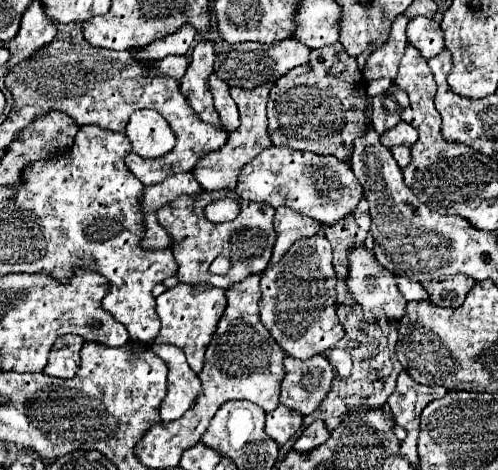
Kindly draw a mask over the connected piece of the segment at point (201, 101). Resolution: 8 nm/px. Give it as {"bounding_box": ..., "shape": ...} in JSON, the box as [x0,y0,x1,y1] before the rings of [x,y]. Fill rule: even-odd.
{"bounding_box":[180,41,222,127],"shape":[[[200,41],[192,51],[192,61],[186,69],[186,75],[180,81],[182,93],[188,97],[188,103],[192,109],[206,121],[216,127],[222,127],[220,117],[214,109],[212,97],[210,97],[210,73],[214,63],[214,49],[210,41]]]}

